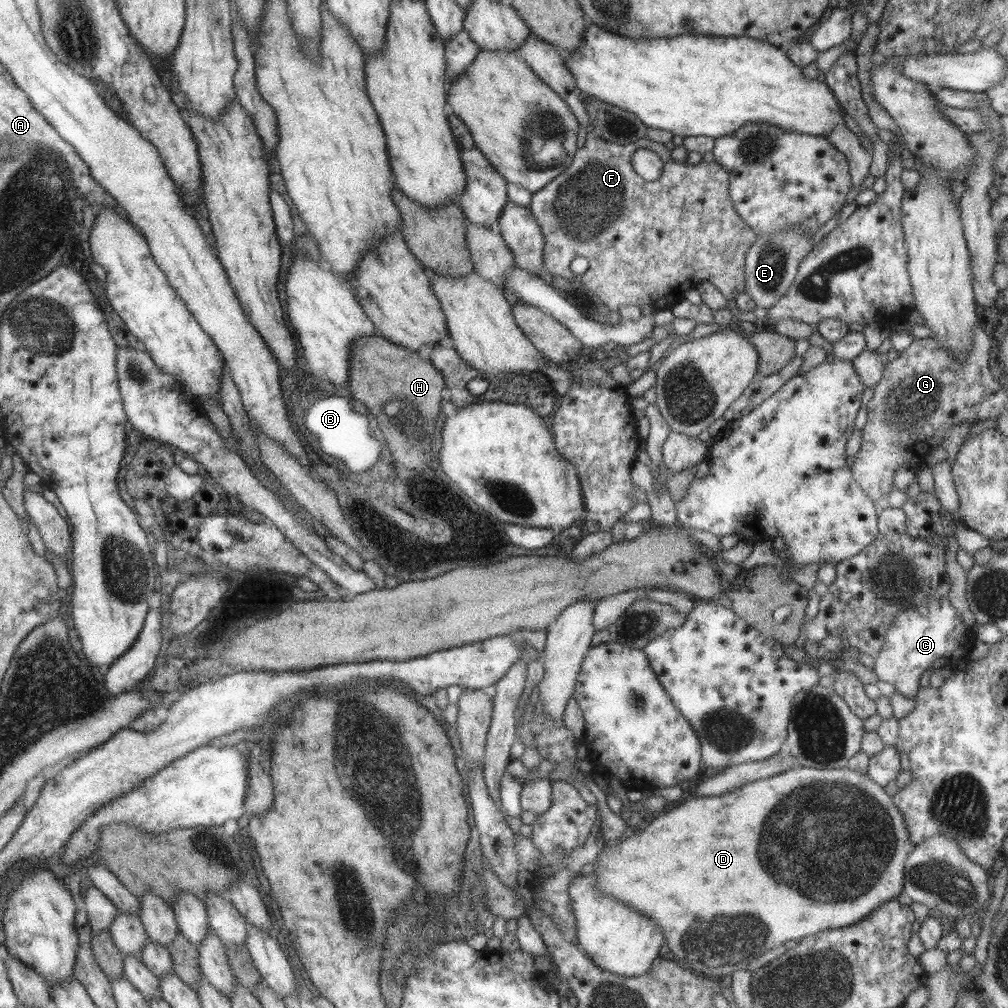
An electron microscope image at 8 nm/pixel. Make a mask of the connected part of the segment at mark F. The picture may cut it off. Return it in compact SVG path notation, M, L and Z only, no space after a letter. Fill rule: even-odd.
M532 34L525 38L525 42L516 52L539 80L567 103L577 122L583 124L586 130L583 148L576 150L563 172L532 193L528 205L543 235L543 267L551 276L561 276L569 281L585 284L611 311L617 311L617 308L627 304L633 304L637 308L650 306L655 311L671 309L673 303L684 299L683 294L686 291L695 288L702 281L709 281L726 299L743 293L745 252L755 240L756 233L743 223L733 208L728 194L727 171L715 160L697 164L674 162L669 155L670 150L647 138L639 140L638 145L653 150L661 157L663 172L660 180L643 180L631 164L631 155L637 146L611 144L593 132L587 112L583 109L586 96L575 85L574 76L563 63L562 52ZM577 256L585 257L588 264L586 271L580 275L571 273L569 269L569 263Z

